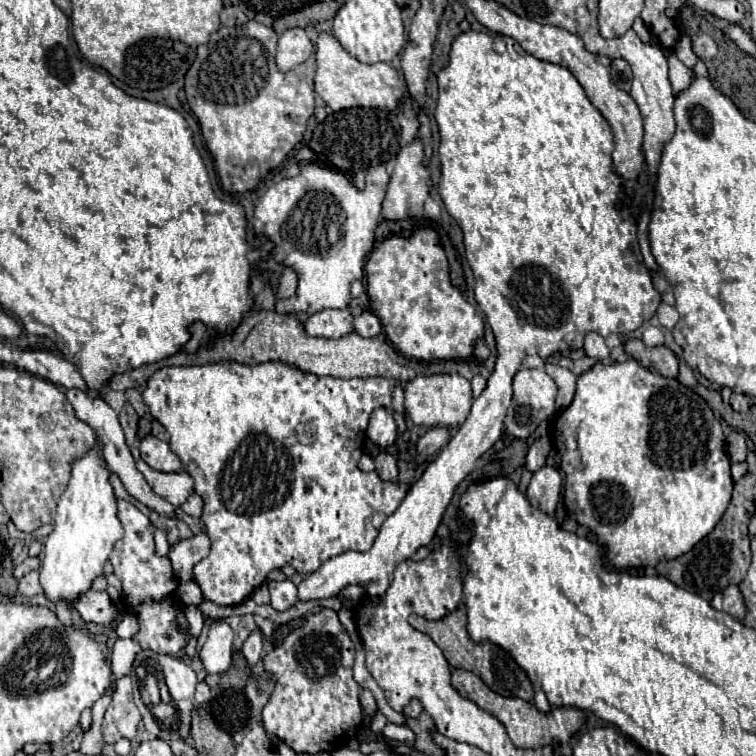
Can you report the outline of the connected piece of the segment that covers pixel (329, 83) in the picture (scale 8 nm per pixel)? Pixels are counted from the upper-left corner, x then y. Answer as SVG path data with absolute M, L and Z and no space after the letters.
M319 33L315 39L315 79L313 79L315 93L333 109L349 109L349 107L377 107L385 111L393 111L403 97L403 81L399 79L397 71L389 63L361 63L353 59L341 43L329 33Z

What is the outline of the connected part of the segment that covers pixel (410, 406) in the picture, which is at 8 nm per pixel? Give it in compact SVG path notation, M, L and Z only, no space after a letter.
M445 373L445 375L417 375L411 381L405 383L405 411L417 425L435 427L435 425L451 425L457 427L465 421L469 415L469 409L473 405L471 385L465 377L457 373Z

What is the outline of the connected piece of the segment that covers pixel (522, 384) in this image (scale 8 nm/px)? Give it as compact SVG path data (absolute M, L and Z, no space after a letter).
M519 369L513 377L513 403L505 417L505 431L527 439L555 409L557 385L543 369Z

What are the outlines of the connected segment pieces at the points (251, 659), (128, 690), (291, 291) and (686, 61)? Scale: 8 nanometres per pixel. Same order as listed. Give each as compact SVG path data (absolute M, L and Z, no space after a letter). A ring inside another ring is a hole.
M255 629L247 637L247 641L243 643L241 651L243 651L243 655L245 655L245 659L247 659L249 665L255 665L261 659L261 641L263 641L263 633L261 633L261 629Z
M125 675L117 681L113 701L103 717L103 741L117 743L119 739L133 739L141 723L141 713L133 703L131 677ZM119 728L119 731L117 730Z
M285 269L279 285L277 285L277 297L281 299L287 299L287 297L293 297L297 291L297 273L293 269Z
M681 33L679 41L675 43L675 55L677 55L679 61L681 61L683 65L687 65L687 67L693 67L693 65L697 63L697 55L695 55L693 49L691 49L691 37L689 37L689 35Z

